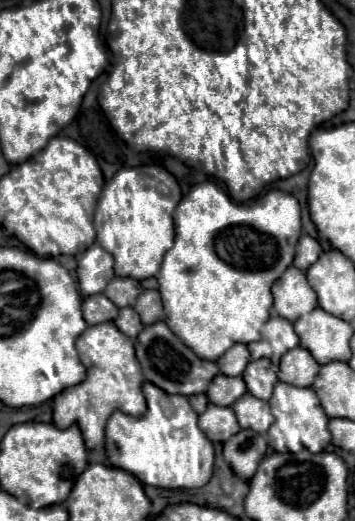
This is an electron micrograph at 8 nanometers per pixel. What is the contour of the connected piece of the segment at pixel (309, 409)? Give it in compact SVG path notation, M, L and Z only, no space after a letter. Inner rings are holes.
M277 382L269 406L271 406L271 414L275 416L275 422L267 432L269 436L267 442L275 452L299 452L307 448L309 452L317 454L323 452L325 446L331 442L331 434L327 430L329 418L321 410L321 404L317 402L317 394L313 394L311 388L297 388L285 382Z

